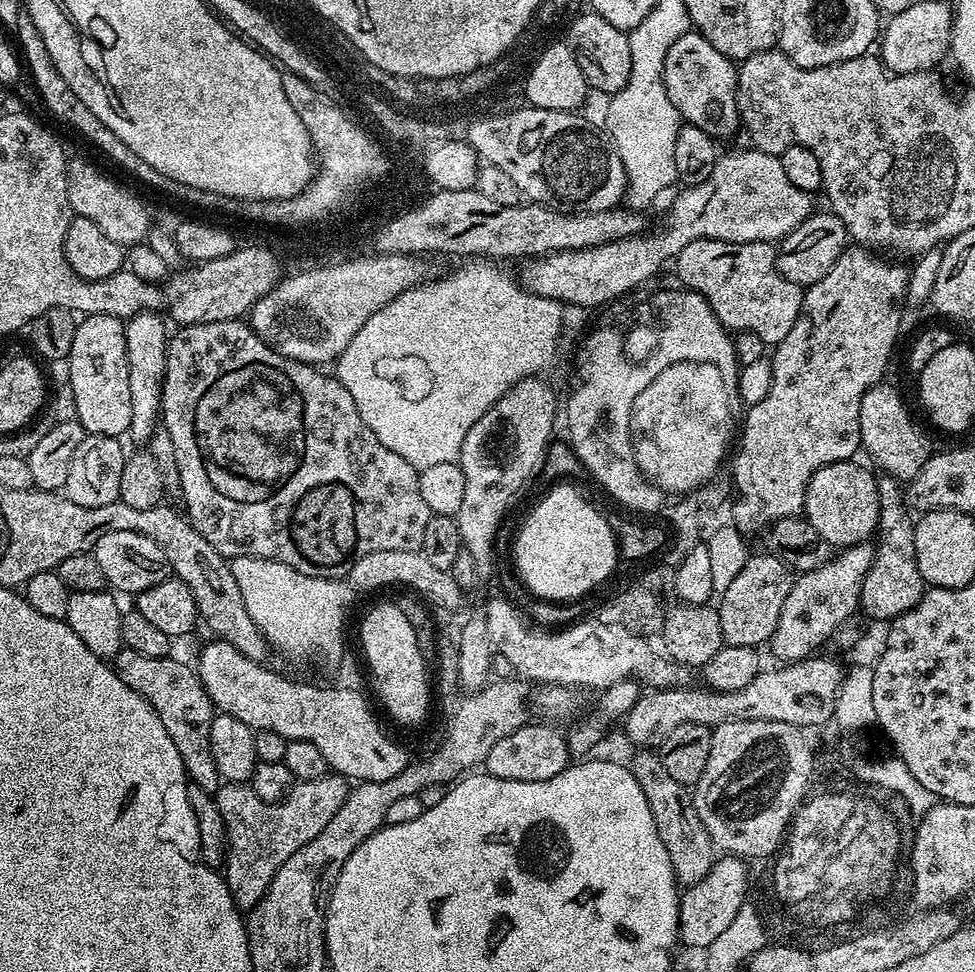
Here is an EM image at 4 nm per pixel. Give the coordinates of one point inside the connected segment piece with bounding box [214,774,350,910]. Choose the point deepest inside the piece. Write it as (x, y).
(259, 836)

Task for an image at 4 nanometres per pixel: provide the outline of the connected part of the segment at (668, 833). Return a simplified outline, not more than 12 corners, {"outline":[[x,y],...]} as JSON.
{"outline":[[659,757],[630,761],[679,885],[709,873],[716,850],[685,785]]}

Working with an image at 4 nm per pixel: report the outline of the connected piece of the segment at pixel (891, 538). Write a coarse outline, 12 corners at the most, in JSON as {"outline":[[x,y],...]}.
{"outline":[[877,479],[876,556],[860,608],[891,622],[924,597],[901,481]]}

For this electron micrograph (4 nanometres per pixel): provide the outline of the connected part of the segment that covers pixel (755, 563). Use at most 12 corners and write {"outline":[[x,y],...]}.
{"outline":[[751,555],[716,609],[725,641],[769,641],[787,565]]}

